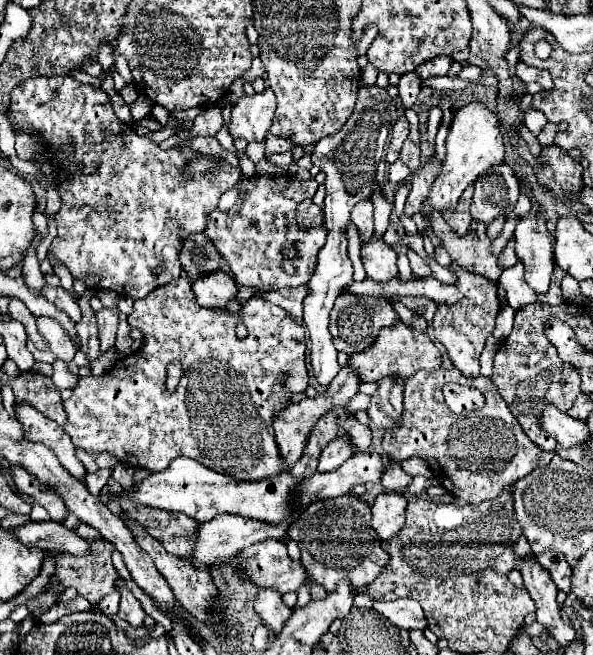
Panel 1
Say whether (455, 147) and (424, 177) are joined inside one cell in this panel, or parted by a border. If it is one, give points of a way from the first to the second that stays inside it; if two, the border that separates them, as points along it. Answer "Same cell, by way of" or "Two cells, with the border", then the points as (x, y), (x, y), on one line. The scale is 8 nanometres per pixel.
Two cells, with the border (419, 212), (419, 210), (423, 209), (424, 199), (428, 196), (432, 183), (440, 174), (442, 161)

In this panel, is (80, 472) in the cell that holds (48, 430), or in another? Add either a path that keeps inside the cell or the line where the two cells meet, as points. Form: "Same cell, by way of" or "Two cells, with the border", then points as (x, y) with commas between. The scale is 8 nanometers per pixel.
Same cell, by way of (63, 451)

